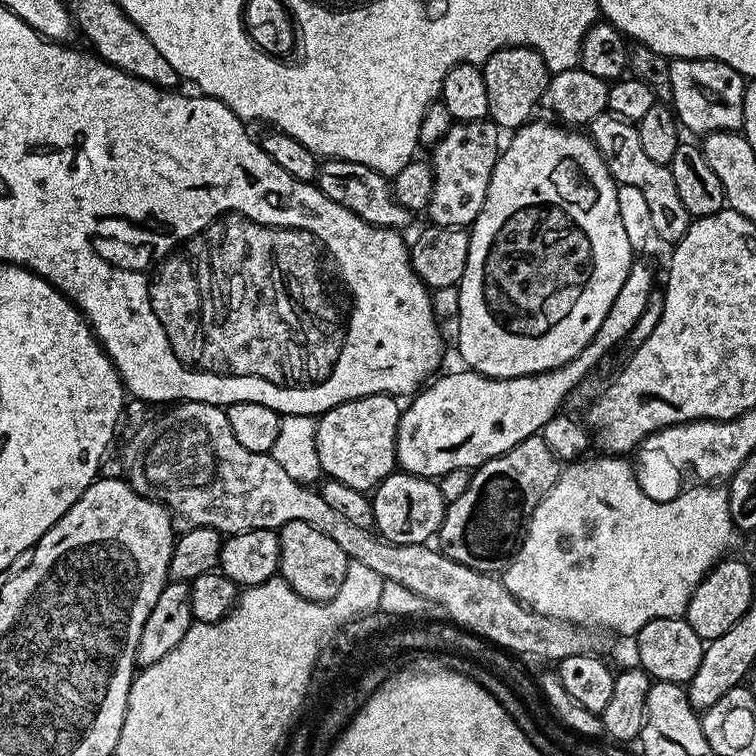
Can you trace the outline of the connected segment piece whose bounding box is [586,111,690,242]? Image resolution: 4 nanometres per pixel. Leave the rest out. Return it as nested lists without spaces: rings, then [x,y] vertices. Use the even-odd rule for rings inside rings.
[[[606,111],[598,114],[591,124],[587,125],[587,135],[591,136],[594,146],[602,154],[610,174],[615,178],[617,185],[638,186],[650,206],[653,219],[653,230],[657,237],[675,242],[686,234],[690,217],[686,206],[682,206],[682,198],[678,198],[678,189],[674,186],[672,169],[667,164],[652,161],[642,147],[642,138],[638,138],[636,124],[615,116]]]

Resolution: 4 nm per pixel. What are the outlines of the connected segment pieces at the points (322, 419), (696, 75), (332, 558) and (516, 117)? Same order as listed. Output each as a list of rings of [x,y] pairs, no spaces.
[[[370,394],[323,412],[316,422],[321,473],[327,479],[342,482],[354,490],[371,493],[391,472],[397,471],[396,435],[401,411],[402,404],[397,397]]]
[[[672,60],[670,63],[670,107],[676,113],[676,119],[685,129],[697,132],[700,138],[710,132],[740,132],[742,122],[742,98],[744,97],[745,77],[738,70],[726,66],[726,62],[717,60]]]
[[[286,522],[278,530],[280,537],[280,570],[279,577],[292,587],[302,598],[313,600],[316,604],[327,604],[338,594],[346,578],[349,558],[346,550],[334,542],[327,534],[314,530],[306,522]]]
[[[500,48],[484,65],[488,119],[501,130],[515,130],[533,119],[542,94],[546,90],[550,73],[542,54],[532,48]]]

